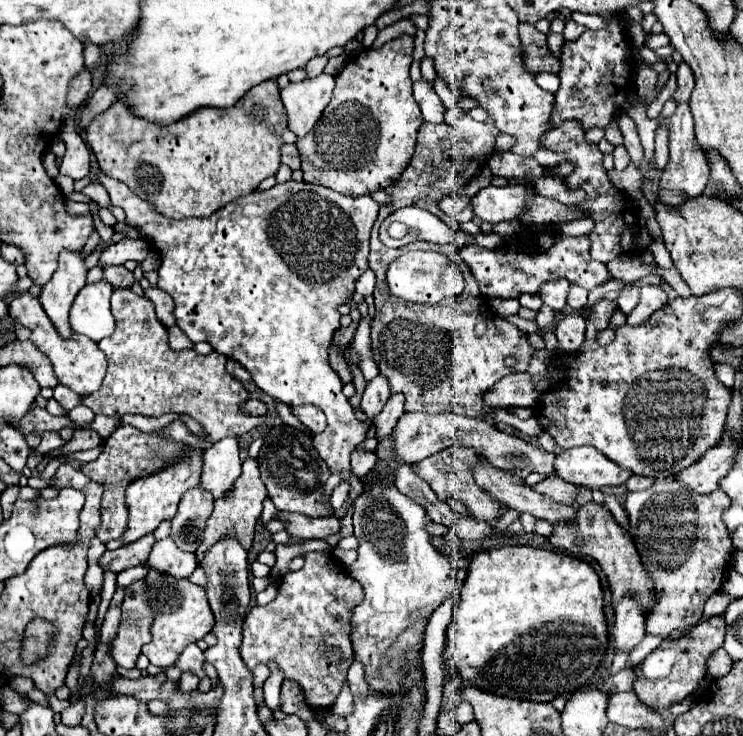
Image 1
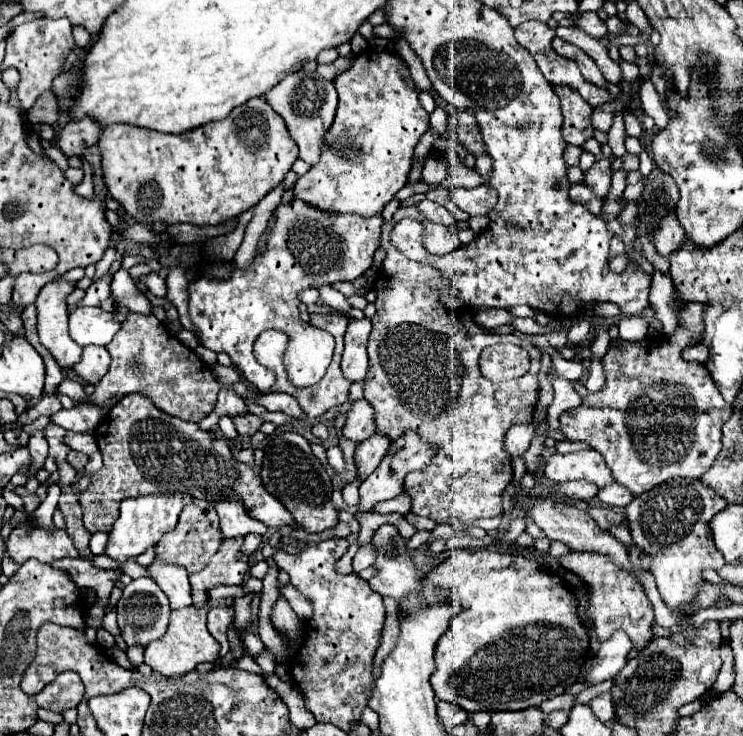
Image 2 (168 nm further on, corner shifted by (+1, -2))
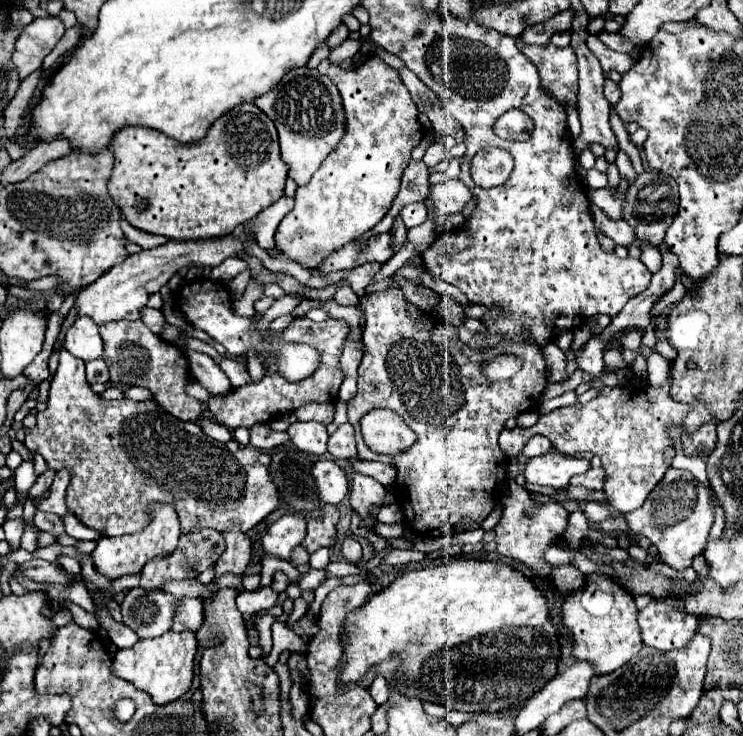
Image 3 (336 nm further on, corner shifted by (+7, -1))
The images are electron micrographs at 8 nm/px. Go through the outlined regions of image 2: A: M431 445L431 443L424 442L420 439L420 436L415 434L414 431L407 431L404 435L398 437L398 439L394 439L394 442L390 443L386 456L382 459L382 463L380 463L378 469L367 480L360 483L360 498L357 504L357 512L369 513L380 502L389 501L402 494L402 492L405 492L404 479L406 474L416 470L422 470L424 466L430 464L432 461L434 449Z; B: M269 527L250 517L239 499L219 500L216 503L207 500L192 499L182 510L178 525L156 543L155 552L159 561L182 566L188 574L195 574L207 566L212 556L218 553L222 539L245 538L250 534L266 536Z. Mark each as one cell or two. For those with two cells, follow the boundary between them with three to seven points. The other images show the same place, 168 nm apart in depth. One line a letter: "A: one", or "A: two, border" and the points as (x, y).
A: one
B: two, border (214, 503), (213, 506), (218, 517), (220, 534), (223, 538)

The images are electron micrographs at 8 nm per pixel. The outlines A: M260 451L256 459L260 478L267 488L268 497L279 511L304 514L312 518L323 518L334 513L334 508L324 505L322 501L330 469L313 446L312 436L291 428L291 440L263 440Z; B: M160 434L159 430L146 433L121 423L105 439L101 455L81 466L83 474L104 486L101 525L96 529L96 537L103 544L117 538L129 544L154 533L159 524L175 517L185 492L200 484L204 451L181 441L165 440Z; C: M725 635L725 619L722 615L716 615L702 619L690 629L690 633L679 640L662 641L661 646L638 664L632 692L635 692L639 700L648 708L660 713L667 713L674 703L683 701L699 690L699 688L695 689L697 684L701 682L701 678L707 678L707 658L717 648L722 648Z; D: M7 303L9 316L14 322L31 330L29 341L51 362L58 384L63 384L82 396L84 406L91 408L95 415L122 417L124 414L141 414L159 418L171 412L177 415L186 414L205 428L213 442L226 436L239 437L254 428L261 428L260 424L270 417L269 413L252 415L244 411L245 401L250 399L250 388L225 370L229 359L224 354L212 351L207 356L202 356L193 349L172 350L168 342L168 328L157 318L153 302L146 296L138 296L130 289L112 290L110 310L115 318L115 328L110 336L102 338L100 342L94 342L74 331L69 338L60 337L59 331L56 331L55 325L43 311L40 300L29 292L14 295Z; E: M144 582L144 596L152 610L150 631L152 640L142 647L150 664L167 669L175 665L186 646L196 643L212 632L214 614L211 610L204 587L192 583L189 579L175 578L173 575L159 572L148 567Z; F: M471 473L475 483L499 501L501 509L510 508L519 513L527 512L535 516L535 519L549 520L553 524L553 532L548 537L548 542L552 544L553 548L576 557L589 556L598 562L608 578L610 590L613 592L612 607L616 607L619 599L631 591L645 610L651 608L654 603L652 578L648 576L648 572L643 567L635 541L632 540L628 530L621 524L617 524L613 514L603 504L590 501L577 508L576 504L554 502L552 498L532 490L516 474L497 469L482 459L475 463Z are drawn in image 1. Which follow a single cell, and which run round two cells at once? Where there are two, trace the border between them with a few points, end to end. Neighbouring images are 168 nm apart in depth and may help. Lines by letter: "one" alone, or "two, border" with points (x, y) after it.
A: one
B: two, border (187, 446), (165, 467), (137, 476), (126, 486), (124, 499), (127, 525), (120, 538)
C: one
D: two, border (98, 342), (97, 346), (103, 352), (107, 363), (105, 373), (96, 390), (82, 397)
E: one
F: two, border (577, 508), (574, 516), (568, 522), (556, 522), (553, 525)

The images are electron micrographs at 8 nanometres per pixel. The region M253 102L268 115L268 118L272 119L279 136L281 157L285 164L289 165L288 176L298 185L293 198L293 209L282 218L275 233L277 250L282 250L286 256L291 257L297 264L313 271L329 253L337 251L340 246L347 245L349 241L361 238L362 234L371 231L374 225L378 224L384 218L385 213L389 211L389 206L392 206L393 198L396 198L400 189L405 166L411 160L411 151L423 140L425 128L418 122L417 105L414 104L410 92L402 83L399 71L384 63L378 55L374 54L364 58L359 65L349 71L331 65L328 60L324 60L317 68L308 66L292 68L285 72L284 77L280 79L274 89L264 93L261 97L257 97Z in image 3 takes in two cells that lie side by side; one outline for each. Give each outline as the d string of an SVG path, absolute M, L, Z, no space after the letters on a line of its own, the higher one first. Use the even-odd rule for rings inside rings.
M371 54L349 71L324 60L318 71L332 80L340 92L345 115L345 133L340 143L322 161L310 181L298 186L293 209L278 224L275 233L277 250L306 269L315 270L324 257L347 245L353 239L361 238L384 218L392 206L401 186L405 166L411 160L411 151L423 140L424 126L418 121L418 109L410 92L401 81L399 71L384 63L378 55Z
M292 68L285 72L274 89L253 102L272 119L276 127L281 157L289 165L288 176L296 185L306 185L345 133L344 109L336 85L318 68Z

